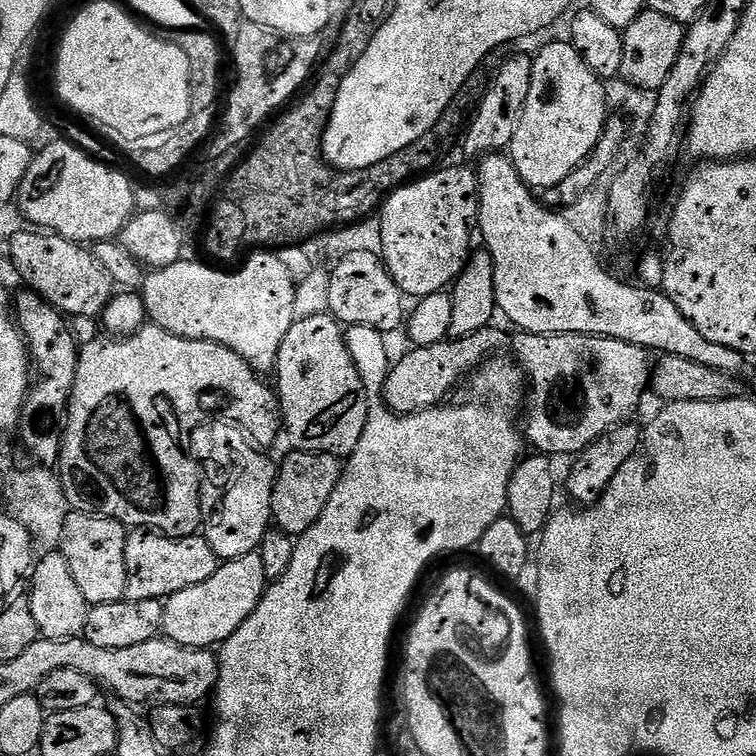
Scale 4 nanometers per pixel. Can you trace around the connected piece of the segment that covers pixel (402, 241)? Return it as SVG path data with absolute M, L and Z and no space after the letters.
M442 168L397 188L378 212L379 255L408 298L445 291L460 275L470 255L468 220L475 221L478 216L478 176L473 169Z

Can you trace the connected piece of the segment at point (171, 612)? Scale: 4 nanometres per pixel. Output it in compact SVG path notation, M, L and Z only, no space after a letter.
M259 551L225 560L206 582L198 582L198 586L190 586L164 600L163 635L182 646L215 649L228 640L250 614L254 614L258 602L264 597L265 587Z

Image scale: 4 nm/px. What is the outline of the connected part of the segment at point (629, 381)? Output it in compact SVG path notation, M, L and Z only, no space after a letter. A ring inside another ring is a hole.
M533 332L515 333L512 352L517 364L524 369L526 377L526 411L522 416L522 436L533 444L537 453L549 458L568 456L575 458L594 438L606 434L613 424L629 419L640 400L640 391L650 384L650 373L654 367L647 348L639 348L630 342L622 342L605 336L583 336L561 332L559 336L539 336ZM576 415L592 416L596 424L576 424Z

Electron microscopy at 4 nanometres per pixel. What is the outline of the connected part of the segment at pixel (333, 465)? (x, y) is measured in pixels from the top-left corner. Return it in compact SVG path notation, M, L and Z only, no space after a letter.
M289 451L284 461L279 461L276 469L276 485L272 491L272 519L275 527L298 538L326 510L326 502L330 502L330 494L334 494L334 486L338 486L342 464L339 459L321 452Z

